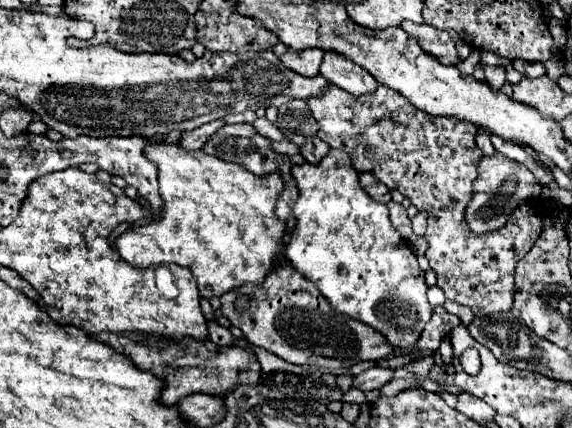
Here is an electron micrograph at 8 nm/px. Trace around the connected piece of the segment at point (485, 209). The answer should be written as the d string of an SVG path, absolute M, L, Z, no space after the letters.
M494 153L490 157L482 157L478 163L478 179L474 181L474 197L466 207L466 221L470 229L478 235L490 233L494 229L504 227L510 213L520 205L520 201L538 197L540 185L532 183L534 175L520 163L506 159L502 153Z

